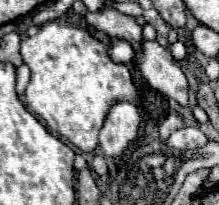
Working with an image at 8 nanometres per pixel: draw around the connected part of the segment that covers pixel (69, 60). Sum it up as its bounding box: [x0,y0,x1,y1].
[21,22,137,154]

